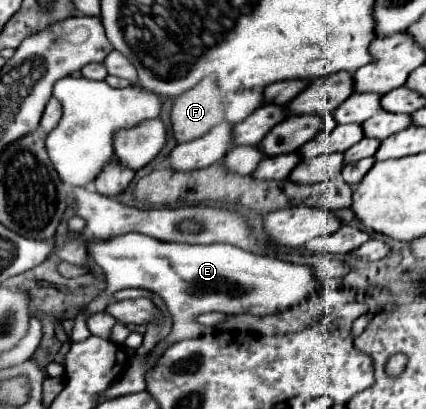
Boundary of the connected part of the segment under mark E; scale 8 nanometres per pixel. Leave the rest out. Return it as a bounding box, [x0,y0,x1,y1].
[64,232,322,358]

